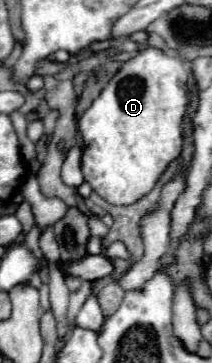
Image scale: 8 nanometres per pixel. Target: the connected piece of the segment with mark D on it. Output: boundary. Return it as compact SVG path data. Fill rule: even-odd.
M149 46L121 66L89 110L79 118L85 182L109 204L129 206L139 202L181 154L187 82L189 68L179 58Z

